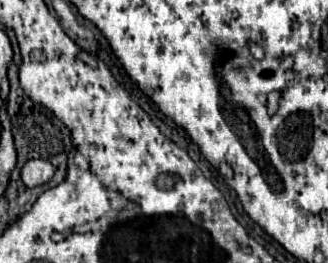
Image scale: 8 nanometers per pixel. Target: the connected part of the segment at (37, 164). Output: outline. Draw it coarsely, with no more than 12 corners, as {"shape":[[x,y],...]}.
{"shape":[[29,159],[21,167],[25,187],[53,177],[49,161]]}

